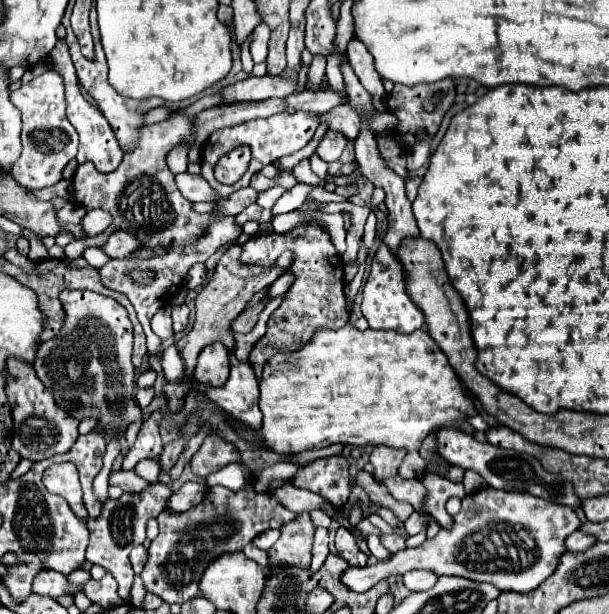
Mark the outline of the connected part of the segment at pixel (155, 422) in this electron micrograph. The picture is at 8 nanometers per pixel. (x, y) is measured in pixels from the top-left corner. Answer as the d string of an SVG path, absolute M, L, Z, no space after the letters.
M161 411L153 413L141 427L137 441L133 443L133 447L127 451L125 461L123 461L123 469L133 471L135 465L143 459L159 459L161 451L163 451L163 443L159 437L159 421L161 421Z

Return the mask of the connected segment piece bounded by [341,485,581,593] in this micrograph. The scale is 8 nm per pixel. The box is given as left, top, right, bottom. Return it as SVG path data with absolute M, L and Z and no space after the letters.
M483 487L477 493L465 495L461 511L453 517L453 527L443 529L415 549L395 553L387 561L365 567L347 567L341 583L355 591L369 591L389 575L403 575L413 569L427 569L435 575L459 575L473 581L483 581L499 587L501 591L529 593L537 589L557 567L559 557L567 551L565 539L577 531L581 521L575 511L565 505L553 505L529 493L509 493L493 487Z

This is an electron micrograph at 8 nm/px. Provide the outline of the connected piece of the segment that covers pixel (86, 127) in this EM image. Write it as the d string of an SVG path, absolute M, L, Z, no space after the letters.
M59 41L53 49L53 53L49 55L53 65L55 65L55 71L63 77L63 83L65 83L65 99L67 99L67 117L71 121L71 125L77 129L79 133L79 153L77 153L77 163L85 163L85 161L91 161L97 171L101 173L111 173L119 167L121 159L123 159L123 153L117 145L117 139L113 137L105 117L101 115L101 111L97 107L93 107L79 91L79 85L77 85L77 75L75 75L75 69L73 69L73 63L71 63L71 57L69 57L69 49L65 45L65 41Z

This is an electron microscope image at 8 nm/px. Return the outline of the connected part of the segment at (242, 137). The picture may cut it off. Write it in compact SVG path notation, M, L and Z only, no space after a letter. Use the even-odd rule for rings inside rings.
M283 111L283 113L271 115L271 117L267 117L267 119L255 119L255 121L247 121L247 123L235 125L235 127L217 129L213 135L209 135L207 143L203 145L201 177L203 177L217 193L221 193L221 195L225 197L225 195L229 195L229 193L233 193L233 191L237 191L237 189L249 186L251 177L265 167L265 165L274 163L277 159L281 159L283 155L291 155L291 153L303 149L303 147L311 141L311 137L313 137L317 125L319 125L319 115L317 115L317 113L307 113L307 111L287 113L287 111ZM243 145L251 147L252 158L247 171L237 183L221 185L221 183L215 181L215 177L213 177L213 167L215 167L215 163L219 161L219 155L225 155L225 153L229 153L233 147Z

